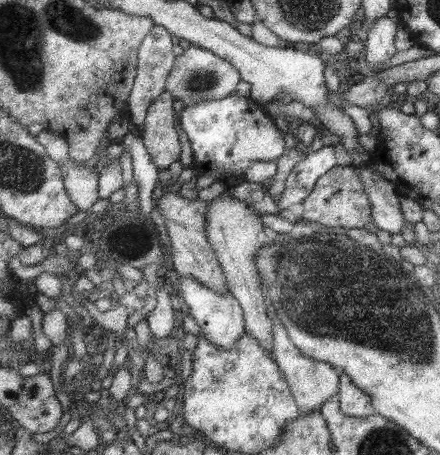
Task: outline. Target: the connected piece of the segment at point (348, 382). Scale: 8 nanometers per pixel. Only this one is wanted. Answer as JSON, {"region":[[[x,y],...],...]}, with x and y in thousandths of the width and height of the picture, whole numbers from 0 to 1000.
{"region":[[[777,815],[773,818],[773,864],[766,864],[766,873],[770,873],[775,908],[789,916],[834,916],[852,908],[836,866],[811,855],[798,831]]]}

